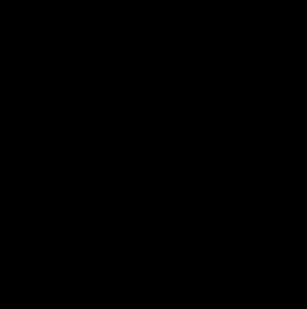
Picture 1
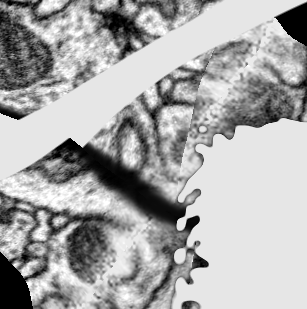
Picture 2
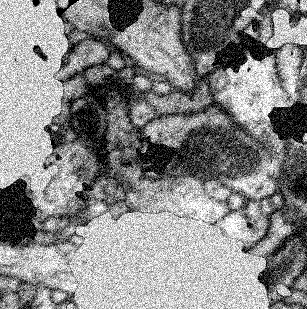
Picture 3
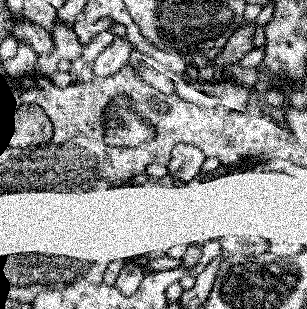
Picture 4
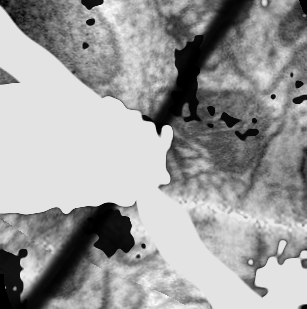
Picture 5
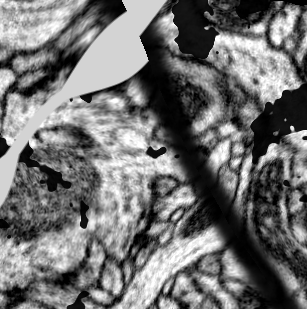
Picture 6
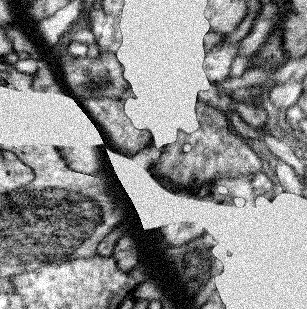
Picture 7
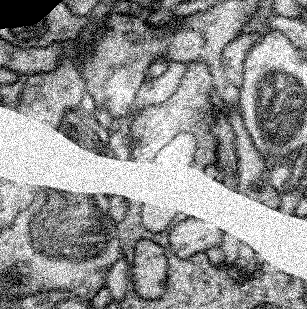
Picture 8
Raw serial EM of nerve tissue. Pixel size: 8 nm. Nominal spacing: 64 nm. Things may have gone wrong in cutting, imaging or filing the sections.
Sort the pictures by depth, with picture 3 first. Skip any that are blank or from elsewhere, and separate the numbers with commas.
3, 6, 2, 5, 8, 4, 7

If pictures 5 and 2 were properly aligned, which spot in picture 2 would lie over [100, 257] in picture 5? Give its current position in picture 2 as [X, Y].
[169, 234]

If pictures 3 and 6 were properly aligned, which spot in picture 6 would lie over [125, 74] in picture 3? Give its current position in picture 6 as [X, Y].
[50, 72]

